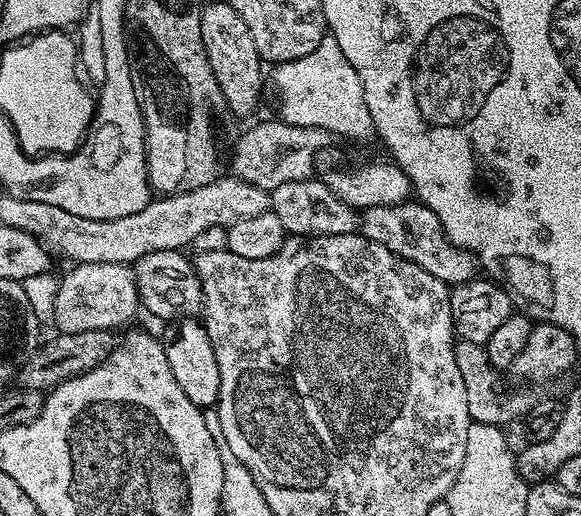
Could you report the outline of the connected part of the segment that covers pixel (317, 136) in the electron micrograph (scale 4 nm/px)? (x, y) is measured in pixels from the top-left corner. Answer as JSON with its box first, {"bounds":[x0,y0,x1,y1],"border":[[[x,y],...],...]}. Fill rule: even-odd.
{"bounds":[228,121,332,191],"border":[[[262,121],[254,125],[234,145],[234,154],[229,154],[228,169],[244,183],[252,183],[267,191],[283,183],[309,181],[315,176],[314,160],[321,148],[332,143],[332,135],[316,127],[296,127],[287,121]]]}

